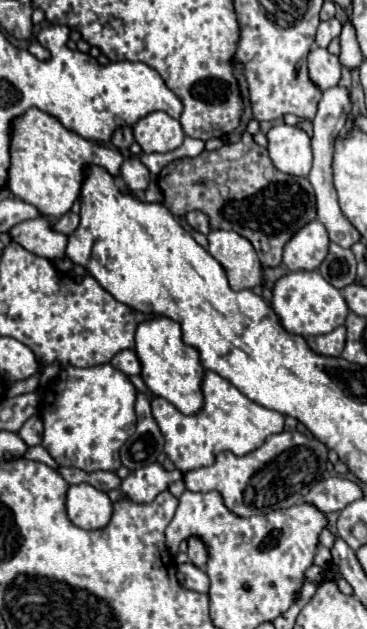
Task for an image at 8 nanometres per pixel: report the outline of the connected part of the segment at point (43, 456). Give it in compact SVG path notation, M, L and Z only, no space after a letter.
M32 446L32 448L28 448L28 450L26 450L26 454L24 454L24 458L26 458L26 460L44 462L44 464L48 464L50 468L56 468L56 466L58 466L58 464L52 460L52 456L46 452L46 448L44 448L44 446Z

